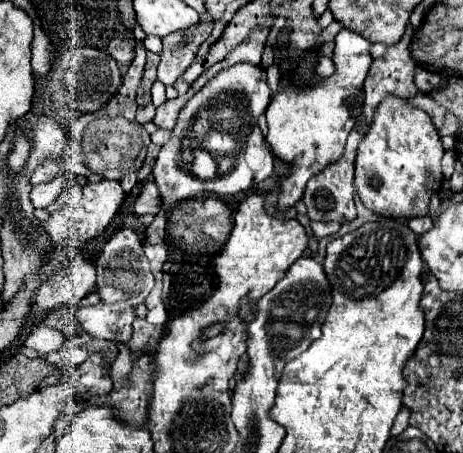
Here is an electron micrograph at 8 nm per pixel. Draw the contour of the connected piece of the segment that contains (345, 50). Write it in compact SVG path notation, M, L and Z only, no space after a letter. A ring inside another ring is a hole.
M343 28L335 38L335 52L333 52L333 62L337 66L335 76L325 78L317 82L311 90L299 94L287 90L273 96L265 112L267 126L269 126L267 142L273 148L273 154L277 158L293 164L291 174L285 180L281 180L281 196L277 204L279 210L297 204L303 196L309 178L341 156L345 140L355 126L355 116L347 102L359 98L363 80L373 62L369 54L371 46L373 42L365 34L351 28Z

